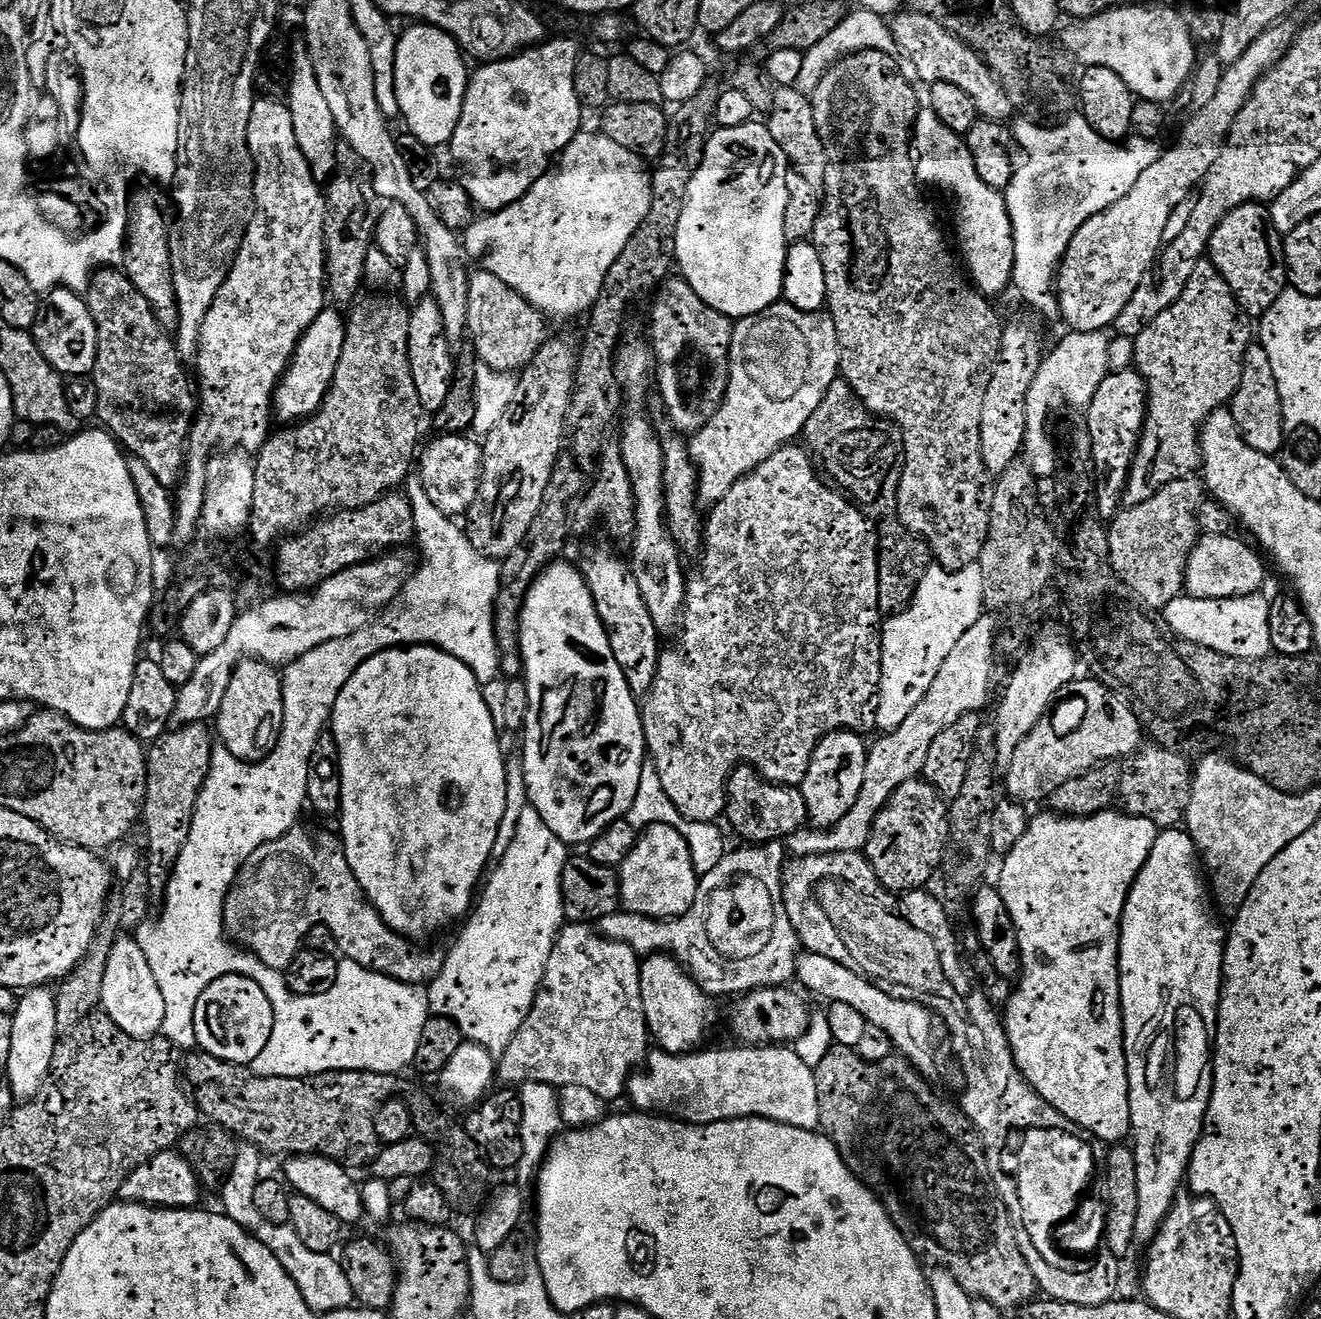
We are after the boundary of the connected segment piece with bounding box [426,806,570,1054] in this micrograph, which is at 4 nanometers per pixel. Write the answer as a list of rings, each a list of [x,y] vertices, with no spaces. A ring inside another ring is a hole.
[[[532,807],[523,808],[510,850],[487,873],[456,945],[447,949],[442,970],[426,988],[431,1015],[445,1016],[456,1024],[465,1041],[499,1054],[526,1020],[550,950],[566,923],[562,870],[569,858],[569,845],[556,837]]]

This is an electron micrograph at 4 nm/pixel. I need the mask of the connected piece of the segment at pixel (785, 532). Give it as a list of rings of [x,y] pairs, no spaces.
[[[785,446],[785,447],[783,447],[783,448],[779,448],[779,449],[778,449],[778,450],[777,450],[777,452],[775,452],[775,453],[774,453],[774,454],[770,454],[770,458],[766,458],[766,460],[765,460],[765,461],[764,461],[764,462],[762,462],[762,463],[761,463],[761,464],[759,464],[759,466],[757,466],[757,468],[756,468],[756,469],[754,469],[754,470],[753,470],[753,472],[752,472],[752,473],[750,473],[750,474],[749,474],[749,476],[744,476],[744,477],[743,477],[743,478],[741,478],[741,480],[740,480],[740,481],[739,481],[739,482],[738,482],[738,483],[737,483],[737,484],[735,484],[735,485],[734,485],[734,487],[732,487],[732,488],[731,488],[731,489],[730,489],[730,490],[729,490],[729,492],[728,492],[728,493],[727,493],[727,494],[726,494],[726,495],[724,495],[724,497],[723,497],[723,498],[721,498],[721,500],[720,500],[720,501],[719,501],[719,502],[717,502],[717,504],[716,504],[716,505],[714,505],[714,507],[713,507],[713,508],[712,508],[712,509],[711,509],[711,511],[709,511],[709,512],[712,512],[712,513],[710,513],[710,514],[709,514],[709,516],[708,516],[708,520],[707,520],[707,516],[706,516],[706,544],[707,544],[707,540],[708,540],[708,549],[706,549],[706,550],[705,550],[705,552],[704,552],[704,572],[700,572],[700,573],[698,573],[698,574],[697,574],[697,576],[696,576],[696,577],[694,577],[694,578],[692,578],[692,577],[691,577],[691,579],[689,579],[689,580],[688,580],[688,581],[687,581],[687,592],[686,592],[686,593],[685,593],[685,595],[684,595],[684,604],[683,604],[683,609],[682,609],[682,627],[683,627],[683,626],[684,626],[684,629],[682,629],[682,630],[681,630],[681,632],[680,632],[680,641],[678,641],[678,642],[677,642],[677,644],[676,644],[676,648],[668,648],[668,647],[665,647],[665,648],[664,648],[664,649],[663,649],[663,651],[661,651],[661,653],[660,653],[660,665],[659,665],[659,666],[657,666],[657,667],[656,667],[656,681],[655,681],[655,682],[653,682],[653,684],[652,684],[652,689],[650,689],[650,690],[649,690],[649,692],[647,692],[647,694],[646,694],[646,699],[645,699],[645,700],[648,700],[648,701],[646,701],[646,702],[645,702],[645,701],[643,701],[643,704],[642,704],[642,719],[643,719],[643,722],[644,722],[644,747],[645,747],[645,749],[646,749],[646,752],[647,752],[647,755],[648,755],[648,756],[649,756],[649,757],[650,757],[650,764],[651,764],[651,766],[652,766],[652,764],[653,764],[653,766],[654,766],[654,767],[656,767],[656,776],[657,776],[657,778],[658,778],[658,779],[660,779],[660,785],[658,785],[658,788],[659,788],[659,791],[660,791],[660,792],[661,792],[661,793],[662,793],[662,796],[663,796],[663,799],[664,799],[664,800],[665,800],[665,801],[667,801],[667,803],[669,803],[669,804],[672,804],[672,805],[673,805],[673,806],[674,806],[674,807],[676,807],[676,810],[677,810],[677,812],[679,812],[679,813],[680,813],[680,815],[681,815],[681,816],[683,816],[683,817],[684,817],[684,819],[685,819],[685,821],[688,821],[688,822],[691,822],[691,823],[693,823],[693,824],[710,824],[710,823],[713,823],[713,822],[716,822],[716,821],[719,821],[719,819],[718,819],[718,818],[719,818],[719,816],[720,816],[720,819],[721,819],[721,816],[722,816],[722,813],[723,813],[723,812],[724,812],[724,811],[725,811],[725,808],[726,808],[726,789],[727,789],[727,786],[728,786],[728,777],[729,777],[729,776],[731,776],[731,775],[732,775],[732,772],[733,772],[733,770],[735,770],[735,769],[736,769],[736,768],[739,768],[739,767],[741,767],[741,766],[747,766],[747,767],[750,767],[750,768],[755,768],[755,769],[756,769],[756,771],[757,771],[757,772],[759,772],[759,773],[760,773],[760,775],[761,775],[761,776],[763,776],[763,777],[764,777],[764,779],[765,779],[765,781],[767,781],[767,783],[770,783],[770,784],[779,784],[779,785],[781,785],[781,786],[799,786],[799,785],[801,785],[801,784],[803,784],[803,783],[804,783],[804,779],[805,779],[805,778],[806,778],[806,770],[807,770],[807,769],[808,769],[808,763],[809,763],[809,762],[810,762],[810,758],[811,758],[811,757],[812,757],[812,755],[813,755],[813,754],[814,754],[814,750],[815,750],[815,749],[816,749],[816,747],[817,747],[817,746],[818,746],[818,742],[819,742],[819,741],[820,741],[820,740],[821,740],[821,739],[822,739],[822,738],[826,738],[826,737],[827,737],[827,736],[829,736],[829,734],[830,734],[830,733],[832,733],[832,732],[854,732],[854,733],[857,733],[857,734],[864,734],[864,733],[867,733],[867,731],[866,731],[866,730],[867,730],[867,728],[868,728],[868,727],[869,727],[869,728],[870,728],[870,729],[871,729],[871,728],[872,728],[872,727],[873,727],[873,724],[874,724],[874,701],[875,701],[875,700],[876,700],[876,699],[877,699],[877,696],[878,696],[878,689],[879,689],[879,687],[880,687],[880,634],[881,634],[881,631],[882,631],[882,613],[881,613],[881,610],[880,610],[880,608],[879,608],[879,590],[878,590],[878,562],[877,562],[877,561],[876,561],[876,554],[877,554],[877,545],[878,545],[878,536],[877,536],[877,534],[876,534],[876,535],[875,535],[875,534],[874,534],[874,533],[872,533],[872,528],[871,528],[871,526],[870,526],[870,525],[868,525],[868,520],[867,520],[867,518],[866,518],[866,517],[864,517],[864,516],[863,516],[863,514],[862,514],[862,513],[860,513],[860,512],[863,512],[863,511],[861,511],[861,509],[860,509],[860,508],[859,508],[859,507],[857,507],[857,505],[856,505],[856,504],[855,504],[855,503],[852,503],[852,502],[849,502],[849,501],[848,501],[848,500],[847,500],[847,499],[845,499],[845,497],[844,497],[844,496],[843,496],[843,495],[841,495],[841,493],[840,493],[840,492],[839,492],[839,491],[836,491],[836,490],[833,490],[833,489],[832,489],[832,488],[831,488],[831,487],[829,487],[829,485],[828,485],[828,484],[827,484],[827,483],[825,483],[825,481],[824,481],[824,480],[823,480],[823,479],[821,479],[821,477],[820,477],[820,476],[819,476],[819,475],[818,475],[818,472],[817,472],[817,469],[816,469],[816,468],[815,468],[815,467],[814,467],[814,464],[813,464],[813,461],[812,461],[812,460],[811,460],[811,459],[810,459],[810,456],[809,456],[809,453],[808,453],[808,452],[807,452],[807,451],[805,451],[805,449],[804,449],[804,448],[803,448],[803,447],[800,447],[800,448],[801,448],[801,449],[800,449],[800,448],[796,448],[796,447],[797,447],[797,446]]]

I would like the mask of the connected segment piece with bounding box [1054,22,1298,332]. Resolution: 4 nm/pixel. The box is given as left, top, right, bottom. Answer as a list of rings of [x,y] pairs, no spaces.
[[[1288,23],[1272,25],[1244,51],[1242,58],[1227,65],[1214,98],[1192,112],[1193,116],[1181,130],[1176,145],[1165,152],[1163,149],[1156,160],[1142,170],[1142,176],[1125,196],[1106,210],[1094,214],[1094,218],[1087,220],[1078,234],[1074,234],[1060,259],[1054,281],[1059,319],[1064,319],[1071,331],[1104,332],[1115,325],[1118,314],[1122,314],[1141,278],[1149,275],[1162,251],[1163,234],[1171,212],[1185,203],[1203,181],[1256,83],[1288,53],[1298,31],[1297,25]]]

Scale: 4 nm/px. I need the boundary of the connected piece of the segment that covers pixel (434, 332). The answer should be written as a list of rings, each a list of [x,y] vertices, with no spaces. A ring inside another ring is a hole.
[[[425,298],[418,301],[408,317],[408,374],[416,391],[416,402],[428,414],[442,409],[446,394],[450,391],[454,352],[448,349],[450,343],[444,326],[441,324],[440,307],[435,299]]]

